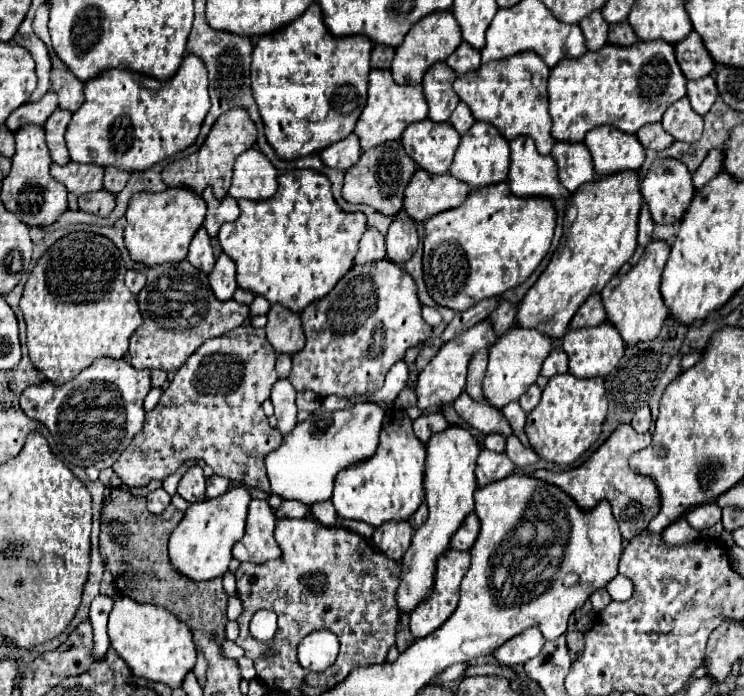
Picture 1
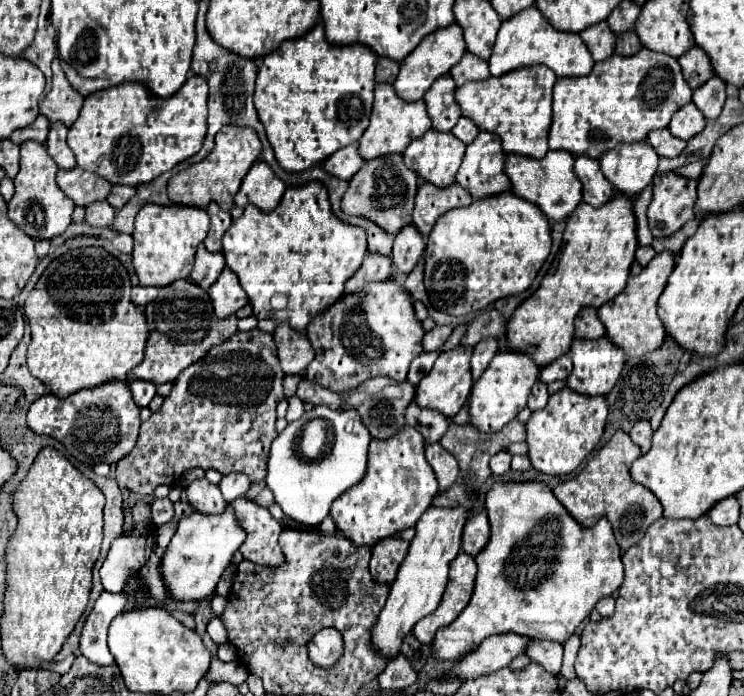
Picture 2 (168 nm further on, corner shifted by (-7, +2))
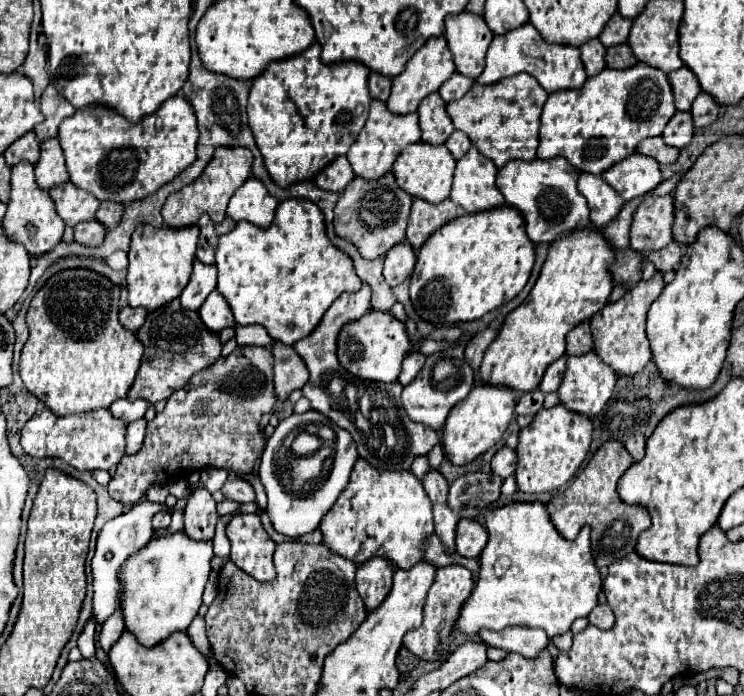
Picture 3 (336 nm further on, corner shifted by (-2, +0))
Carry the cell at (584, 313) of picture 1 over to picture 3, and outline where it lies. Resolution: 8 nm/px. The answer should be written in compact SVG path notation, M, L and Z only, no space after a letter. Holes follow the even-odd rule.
M582 322L582 324L574 326L566 334L566 352L568 354L586 354L590 350L594 350L594 340L592 340L592 332L590 332L590 324Z

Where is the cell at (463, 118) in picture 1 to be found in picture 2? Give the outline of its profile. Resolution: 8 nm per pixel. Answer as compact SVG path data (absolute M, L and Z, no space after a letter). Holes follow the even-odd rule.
M461 116L459 118L459 122L457 122L457 126L451 130L463 144L471 144L473 140L475 140L475 136L479 134L479 130L477 130L477 126L471 122L471 120L467 120L465 116Z

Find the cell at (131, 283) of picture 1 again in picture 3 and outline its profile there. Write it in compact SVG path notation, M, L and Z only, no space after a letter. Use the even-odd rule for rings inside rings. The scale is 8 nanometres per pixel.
M126 306L122 312L120 312L120 320L126 328L130 330L138 330L142 324L144 324L144 318L146 318L146 308L132 308L132 306Z

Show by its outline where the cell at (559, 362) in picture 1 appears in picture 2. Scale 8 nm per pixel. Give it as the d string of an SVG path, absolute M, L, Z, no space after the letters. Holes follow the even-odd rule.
M563 354L561 358L557 358L555 362L551 362L549 366L545 366L545 368L539 372L539 380L541 380L543 384L555 382L555 380L567 380L567 376L571 374L571 370L573 370L571 356L569 356L569 354Z

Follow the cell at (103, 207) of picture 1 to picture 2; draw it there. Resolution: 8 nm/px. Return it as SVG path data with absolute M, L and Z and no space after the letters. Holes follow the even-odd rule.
M95 202L95 204L87 206L85 210L87 210L87 212L85 212L85 222L87 222L89 226L99 226L99 228L111 226L111 222L113 222L113 218L115 218L115 212L117 212L117 210L113 210L107 202Z

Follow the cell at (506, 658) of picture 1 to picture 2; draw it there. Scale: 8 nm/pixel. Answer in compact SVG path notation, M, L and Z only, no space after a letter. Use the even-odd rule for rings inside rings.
M499 634L495 638L487 638L479 650L473 650L471 654L465 654L451 670L447 670L443 676L447 680L459 678L459 680L471 680L479 678L481 674L491 674L499 668L509 666L509 662L525 652L529 638L517 636L517 634Z

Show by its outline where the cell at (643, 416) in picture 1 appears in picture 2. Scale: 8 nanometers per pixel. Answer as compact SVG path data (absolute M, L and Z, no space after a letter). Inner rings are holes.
M637 422L637 424L631 428L629 436L631 436L631 440L641 448L643 454L649 452L649 448L651 448L651 436L653 436L653 430L651 430L649 422Z

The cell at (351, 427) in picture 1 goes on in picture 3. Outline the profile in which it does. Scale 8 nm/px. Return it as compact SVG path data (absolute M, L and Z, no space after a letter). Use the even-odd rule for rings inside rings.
M310 410L310 412L306 412L306 414L292 414L290 418L282 420L282 422L274 428L272 436L268 438L266 448L264 448L264 454L262 454L262 458L260 458L260 466L258 466L260 482L264 484L264 490L266 490L266 494L268 494L268 508L266 508L266 512L268 512L268 516L270 516L270 522L272 522L272 526L276 528L276 532L280 532L280 534L284 534L284 536L290 536L290 538L298 538L298 536L302 536L302 534L312 532L312 530L318 528L322 516L332 508L332 504L336 502L336 498L338 498L338 496L342 494L342 490L348 486L348 482L350 482L350 472L352 472L352 468L354 468L354 464L356 464L356 460L358 460L358 450L356 450L356 444L352 442L350 432L346 432L346 430L340 428L340 426L334 426L332 430L334 430L334 434L336 434L336 452L334 452L334 462L332 462L330 476L322 482L320 488L316 488L314 492L310 492L310 494L306 494L306 496L294 496L294 494L290 494L290 492L284 490L284 486L280 484L278 472L276 472L274 456L276 456L276 452L278 452L278 448L280 448L280 442L292 432L292 426L302 426L302 424L312 422L312 420L314 420L314 418L312 418L314 414L320 416L318 412Z

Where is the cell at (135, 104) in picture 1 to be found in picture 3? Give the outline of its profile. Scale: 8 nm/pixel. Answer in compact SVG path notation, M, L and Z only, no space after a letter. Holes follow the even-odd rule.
M176 94L170 100L166 100L154 114L144 116L142 122L130 122L116 110L102 104L80 108L76 110L74 116L66 118L60 124L58 140L64 150L70 180L78 188L88 190L98 200L114 200L114 202L126 204L126 202L154 194L162 184L170 182L176 174L180 174L184 168L188 168L194 162L198 126L196 126L196 114L188 104L186 96Z

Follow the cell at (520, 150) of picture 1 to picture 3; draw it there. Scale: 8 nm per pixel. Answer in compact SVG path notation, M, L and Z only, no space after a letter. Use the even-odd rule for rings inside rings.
M562 156L554 160L510 160L498 170L496 184L506 198L506 204L520 210L526 220L526 232L532 242L554 242L556 236L580 226L590 226L586 198L576 188L578 170L570 168Z

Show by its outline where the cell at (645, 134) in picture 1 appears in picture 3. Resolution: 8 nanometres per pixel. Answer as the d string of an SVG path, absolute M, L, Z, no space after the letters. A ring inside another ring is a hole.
M654 136L654 138L644 138L642 144L638 144L638 152L652 156L656 162L660 164L672 164L678 158L678 148L668 146L662 136Z

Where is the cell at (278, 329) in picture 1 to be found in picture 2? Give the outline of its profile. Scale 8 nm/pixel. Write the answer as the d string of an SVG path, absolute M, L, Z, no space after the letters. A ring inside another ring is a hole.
M287 322L279 324L279 328L275 330L273 336L275 336L277 356L279 356L283 372L305 376L305 370L313 360L313 348L311 348L307 336L301 336L299 332L291 330L291 326L287 326Z

